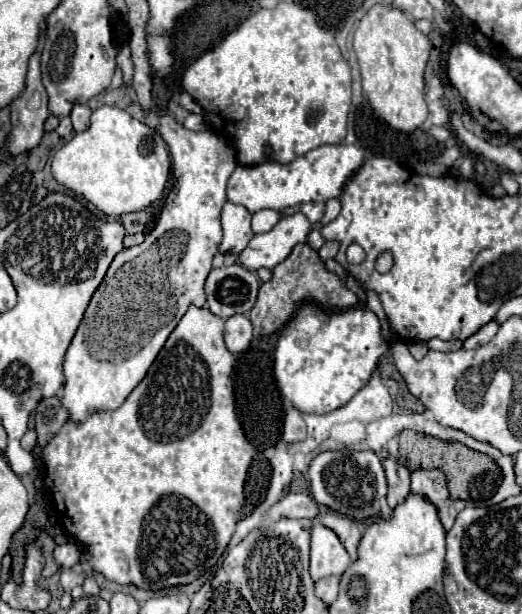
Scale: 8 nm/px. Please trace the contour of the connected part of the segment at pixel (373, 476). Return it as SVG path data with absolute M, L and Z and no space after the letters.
M322 451L312 459L308 467L308 477L312 495L320 505L352 519L376 517L380 513L380 499L386 497L384 469L374 451Z

